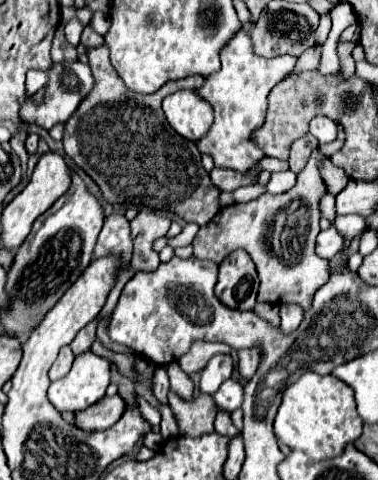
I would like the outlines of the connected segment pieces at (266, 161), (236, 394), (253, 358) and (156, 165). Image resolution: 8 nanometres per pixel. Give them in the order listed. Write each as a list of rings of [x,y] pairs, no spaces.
[[[263,157],[259,163],[255,163],[247,173],[261,173],[261,171],[285,171],[289,169],[287,161],[279,161],[279,159],[271,159],[271,157]]]
[[[233,377],[227,379],[219,387],[219,391],[213,393],[213,399],[217,403],[217,409],[225,409],[225,411],[231,413],[233,409],[241,407],[241,403],[243,403],[243,389],[245,389],[245,385],[241,381],[237,381]]]
[[[261,349],[237,351],[237,365],[239,365],[239,371],[245,379],[249,379],[257,371],[259,361],[261,361]]]
[[[105,45],[97,49],[89,49],[87,55],[95,77],[95,87],[81,101],[79,109],[71,115],[71,119],[65,123],[65,135],[63,135],[65,153],[75,161],[75,165],[79,165],[83,171],[87,171],[89,177],[93,177],[103,197],[111,205],[127,203],[127,205],[145,205],[151,209],[165,209],[165,211],[173,211],[185,221],[193,221],[201,227],[207,225],[207,221],[211,221],[211,217],[215,217],[215,213],[221,209],[219,207],[221,191],[215,189],[215,185],[211,185],[211,177],[201,163],[197,141],[187,141],[185,137],[179,137],[179,133],[175,133],[175,129],[171,129],[171,125],[167,123],[161,107],[167,95],[183,87],[199,87],[203,85],[205,77],[195,75],[179,81],[169,81],[159,91],[151,95],[141,95],[141,93],[131,93],[131,89],[123,85],[123,79],[115,73],[109,61],[109,49]]]

